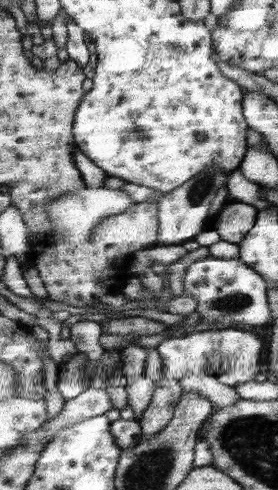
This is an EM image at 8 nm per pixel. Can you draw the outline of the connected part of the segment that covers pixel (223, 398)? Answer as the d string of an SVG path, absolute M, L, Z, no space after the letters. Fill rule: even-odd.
M195 374L180 379L184 392L199 392L213 402L216 409L229 407L239 400L237 389L225 385L217 376Z

